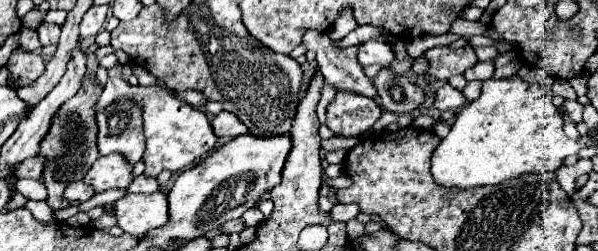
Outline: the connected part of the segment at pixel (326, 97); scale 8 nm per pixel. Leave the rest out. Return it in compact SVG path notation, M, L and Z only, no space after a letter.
M325 82L322 90L321 90L321 97L320 101L317 105L316 113L319 121L323 124L326 123L326 107L333 101L334 97L336 95L336 90L331 87L327 82Z

